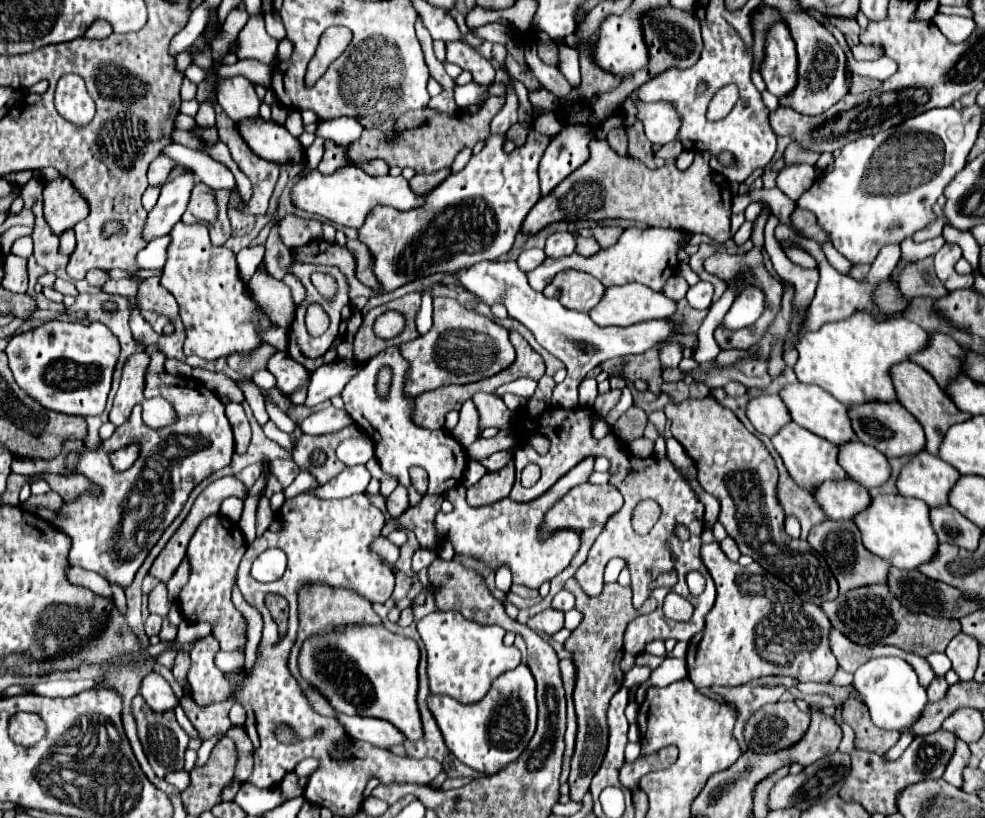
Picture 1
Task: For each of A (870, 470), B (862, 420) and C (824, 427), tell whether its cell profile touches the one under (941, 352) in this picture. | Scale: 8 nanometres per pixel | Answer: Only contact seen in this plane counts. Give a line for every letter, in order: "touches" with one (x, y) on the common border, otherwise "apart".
A: apart
B: apart
C: apart

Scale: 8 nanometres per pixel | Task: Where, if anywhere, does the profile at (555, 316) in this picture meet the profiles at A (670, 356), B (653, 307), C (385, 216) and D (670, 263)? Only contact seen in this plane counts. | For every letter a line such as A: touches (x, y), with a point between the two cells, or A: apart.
A: touches (665, 340)
B: touches (619, 325)
C: touches (471, 265)
D: touches (531, 285)

